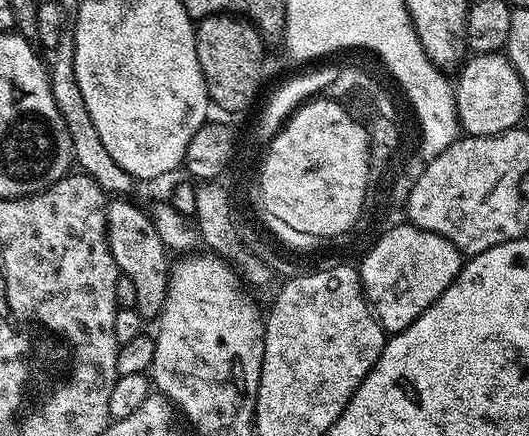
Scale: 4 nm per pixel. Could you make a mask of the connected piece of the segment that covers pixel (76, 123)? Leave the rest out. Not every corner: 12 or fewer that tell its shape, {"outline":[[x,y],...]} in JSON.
{"outline":[[65,25],[48,76],[75,166],[105,193],[138,181],[102,145],[78,89],[76,32]]}

